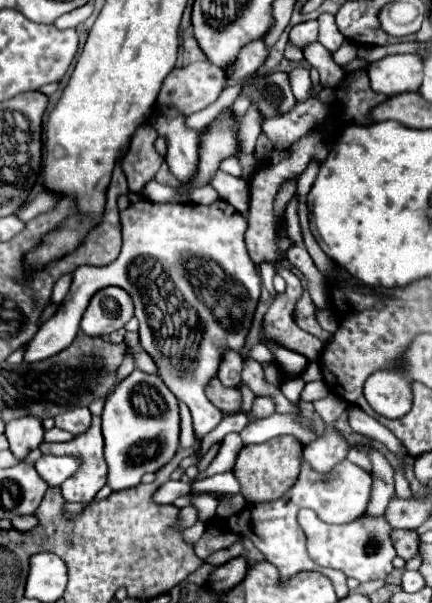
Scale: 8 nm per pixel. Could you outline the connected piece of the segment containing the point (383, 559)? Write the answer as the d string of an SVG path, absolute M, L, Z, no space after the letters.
M301 510L299 512L299 524L303 526L307 534L307 548L309 556L319 564L327 568L337 568L345 572L349 578L357 578L359 582L371 582L371 580L385 580L389 572L393 570L393 558L395 548L389 540L391 526L383 516L369 518L361 516L351 524L325 524L317 520L317 516L311 510Z

